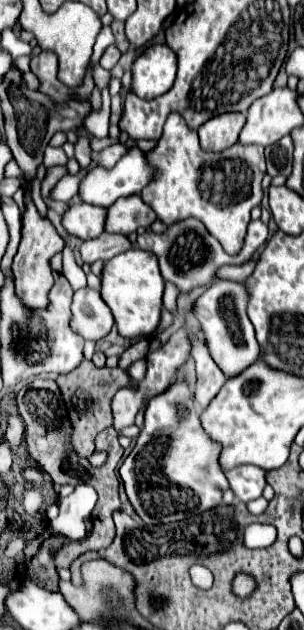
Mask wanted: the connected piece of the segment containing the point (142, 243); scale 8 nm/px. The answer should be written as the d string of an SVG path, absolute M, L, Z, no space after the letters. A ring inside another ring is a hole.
M186 219L186 221L170 225L166 229L166 233L162 233L162 235L156 235L152 231L142 231L138 235L136 247L144 249L144 251L152 251L158 257L158 265L160 265L160 273L162 273L164 281L174 283L180 289L180 293L190 293L192 289L210 285L210 281L214 281L216 271L220 267L224 267L224 265L244 265L246 261L250 261L252 255L266 241L268 241L268 227L260 219L251 220L246 234L246 247L240 251L240 255L232 257L222 249L220 241L208 233L208 229L204 227L202 221ZM182 253L184 253L184 259L182 259Z

